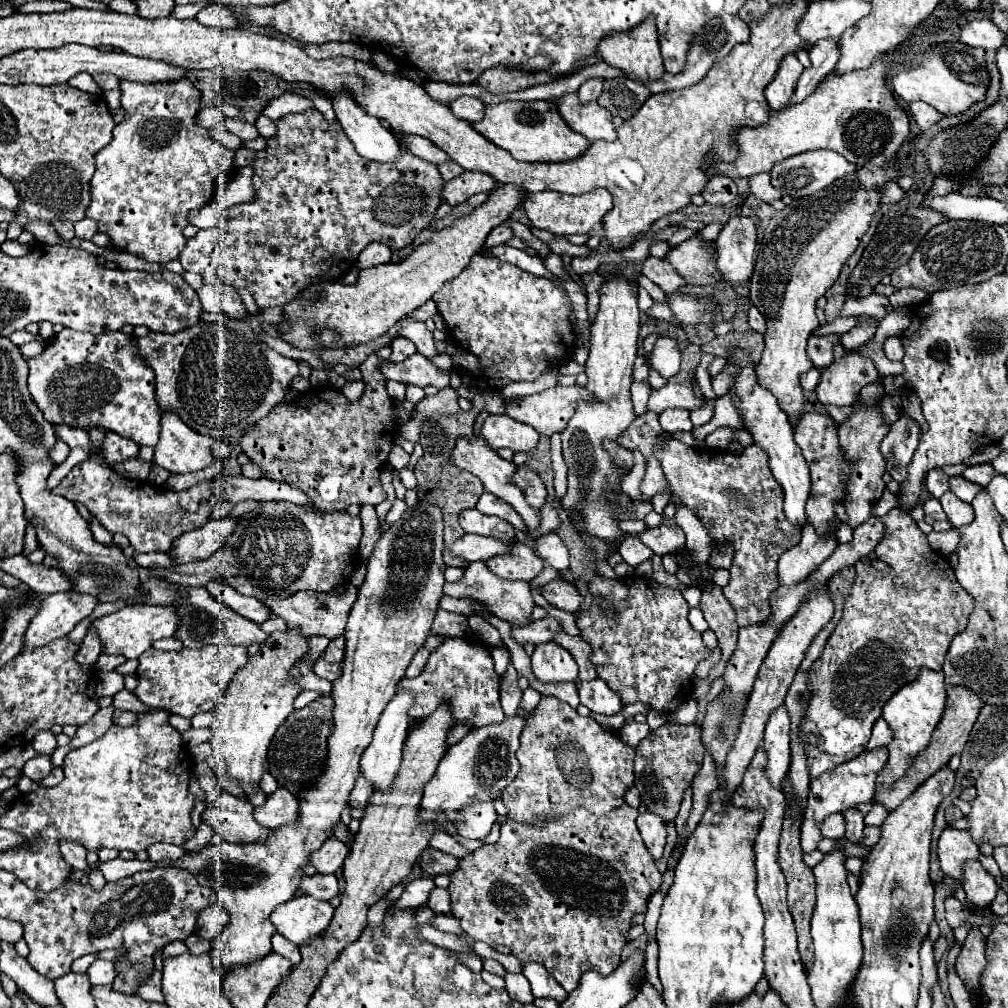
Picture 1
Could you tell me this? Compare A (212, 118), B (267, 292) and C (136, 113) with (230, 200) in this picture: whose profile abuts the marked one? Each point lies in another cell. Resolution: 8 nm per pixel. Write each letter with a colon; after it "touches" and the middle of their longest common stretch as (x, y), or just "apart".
A: apart
B: touches (253, 188)
C: touches (217, 185)

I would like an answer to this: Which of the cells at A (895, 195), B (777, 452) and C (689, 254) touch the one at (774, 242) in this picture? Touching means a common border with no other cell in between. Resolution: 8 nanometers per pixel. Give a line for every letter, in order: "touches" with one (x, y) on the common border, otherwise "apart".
A: touches (881, 185)
B: touches (770, 392)
C: apart

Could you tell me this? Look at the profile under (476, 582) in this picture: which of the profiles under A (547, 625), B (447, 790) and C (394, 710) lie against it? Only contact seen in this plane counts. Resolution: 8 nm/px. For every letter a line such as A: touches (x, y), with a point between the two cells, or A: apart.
A: touches (521, 625)
B: apart
C: apart

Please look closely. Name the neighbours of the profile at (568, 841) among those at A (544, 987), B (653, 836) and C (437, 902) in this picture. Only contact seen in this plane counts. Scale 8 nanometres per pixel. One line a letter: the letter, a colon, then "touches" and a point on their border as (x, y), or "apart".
A: touches (548, 973)
B: touches (642, 839)
C: touches (450, 898)

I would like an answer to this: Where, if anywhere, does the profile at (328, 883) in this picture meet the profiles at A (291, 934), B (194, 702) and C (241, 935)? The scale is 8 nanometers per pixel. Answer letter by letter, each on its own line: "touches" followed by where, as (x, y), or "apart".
A: touches (313, 897)
B: apart
C: touches (299, 883)

